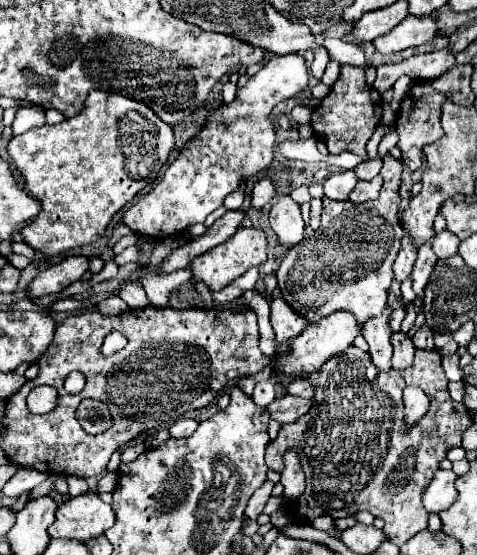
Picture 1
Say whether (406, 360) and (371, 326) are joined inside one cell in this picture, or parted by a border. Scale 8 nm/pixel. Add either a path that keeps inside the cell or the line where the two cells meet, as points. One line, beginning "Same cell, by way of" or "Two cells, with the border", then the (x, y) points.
Two cells, with the border (393, 332), (390, 337), (391, 348), (393, 348), (393, 357), (391, 360), (393, 368)

